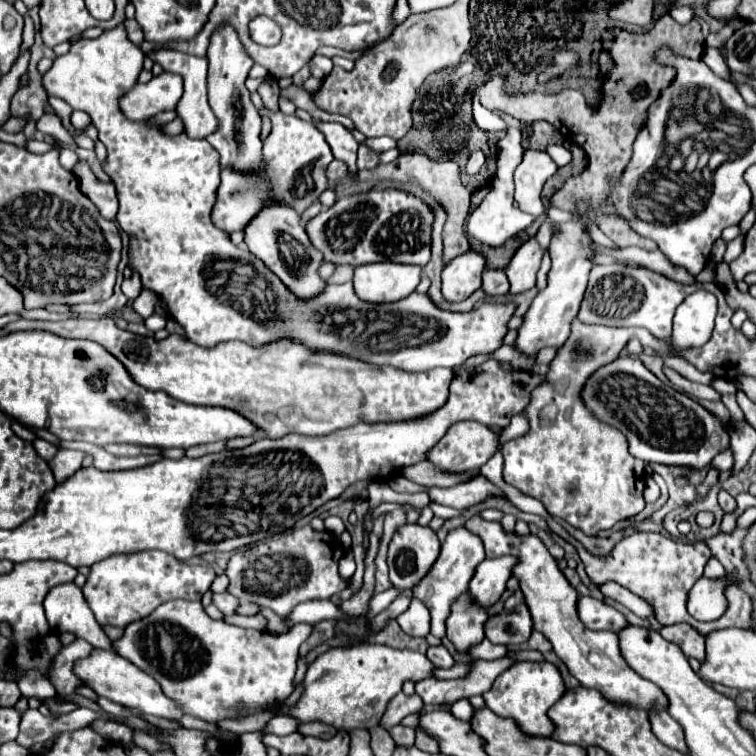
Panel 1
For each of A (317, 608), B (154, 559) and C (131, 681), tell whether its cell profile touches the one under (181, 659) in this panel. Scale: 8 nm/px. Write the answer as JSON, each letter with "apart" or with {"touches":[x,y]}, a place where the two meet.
{"A":{"touches":[302,622]},"B":{"touches":[158,606]},"C":{"touches":[152,677]}}

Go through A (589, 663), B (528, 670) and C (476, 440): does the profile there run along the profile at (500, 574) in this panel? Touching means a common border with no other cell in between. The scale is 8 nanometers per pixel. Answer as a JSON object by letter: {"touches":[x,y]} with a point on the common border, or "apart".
{"A":{"touches":[507,554]},"B":"apart","C":"apart"}

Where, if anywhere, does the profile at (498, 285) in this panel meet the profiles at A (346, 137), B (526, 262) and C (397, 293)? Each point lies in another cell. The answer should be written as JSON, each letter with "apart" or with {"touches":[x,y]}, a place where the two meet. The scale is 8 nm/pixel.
{"A":"apart","B":{"touches":[508,280]},"C":"apart"}

